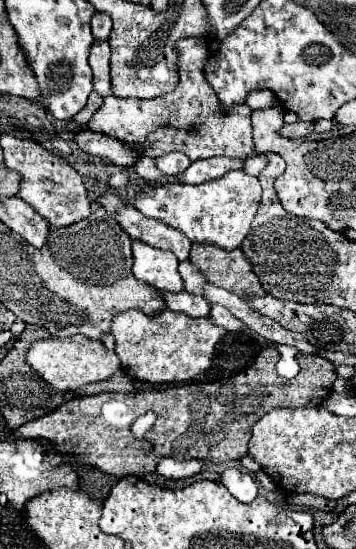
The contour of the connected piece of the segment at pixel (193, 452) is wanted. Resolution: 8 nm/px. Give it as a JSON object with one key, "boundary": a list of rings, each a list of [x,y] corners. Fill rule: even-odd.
{"boundary":[[[274,346],[264,348],[254,364],[248,370],[242,370],[230,378],[224,380],[216,380],[216,382],[192,382],[192,384],[182,384],[182,386],[168,386],[168,388],[160,388],[160,390],[140,390],[140,392],[128,392],[128,394],[114,394],[114,392],[102,392],[102,394],[92,394],[92,396],[80,396],[74,398],[66,404],[62,404],[58,410],[54,410],[48,416],[36,418],[24,426],[20,426],[16,430],[16,436],[22,438],[44,438],[50,442],[49,454],[61,454],[64,459],[63,463],[69,463],[68,457],[74,456],[81,463],[94,466],[102,472],[108,472],[112,476],[142,476],[146,472],[154,472],[158,466],[158,460],[168,456],[168,458],[176,458],[176,460],[204,460],[204,462],[232,462],[232,460],[240,460],[248,454],[248,440],[250,440],[250,432],[252,432],[252,422],[256,422],[256,418],[260,418],[260,414],[266,414],[272,408],[300,408],[300,406],[320,406],[324,402],[324,398],[330,394],[332,390],[332,382],[338,378],[334,372],[334,364],[326,358],[314,358],[314,356],[304,356],[298,354],[296,360],[300,364],[300,372],[298,376],[294,376],[292,380],[284,380],[276,374],[276,362],[278,362],[280,354]],[[146,412],[154,412],[156,414],[156,422],[152,424],[152,428],[146,432],[146,440],[152,442],[152,452],[146,452],[142,448],[142,442],[138,442],[132,434],[130,434],[130,426],[132,422],[146,414]]]}

